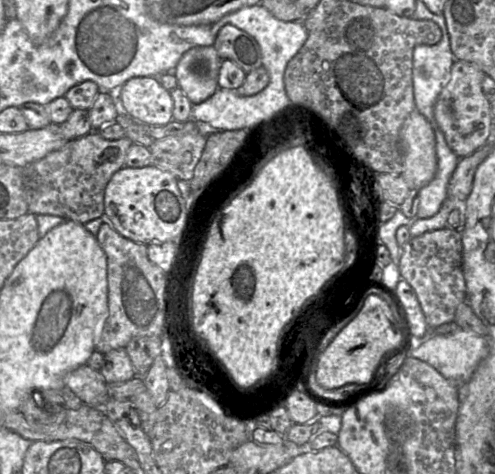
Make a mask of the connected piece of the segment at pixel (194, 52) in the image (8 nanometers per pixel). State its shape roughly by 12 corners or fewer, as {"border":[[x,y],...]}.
{"border":[[213,45],[183,54],[173,73],[193,105],[219,89]]}

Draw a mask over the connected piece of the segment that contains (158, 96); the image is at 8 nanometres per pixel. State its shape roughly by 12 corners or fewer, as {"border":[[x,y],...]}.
{"border":[[134,77],[116,92],[136,122],[164,126],[173,100],[157,77]]}

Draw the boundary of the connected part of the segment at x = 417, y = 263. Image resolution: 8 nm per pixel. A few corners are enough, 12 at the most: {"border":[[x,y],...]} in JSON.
{"border":[[462,235],[411,237],[399,272],[429,328],[466,301]]}

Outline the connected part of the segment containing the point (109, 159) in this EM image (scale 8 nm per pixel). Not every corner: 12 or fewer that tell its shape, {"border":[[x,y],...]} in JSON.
{"border":[[92,131],[23,167],[29,213],[102,217],[127,136]]}

